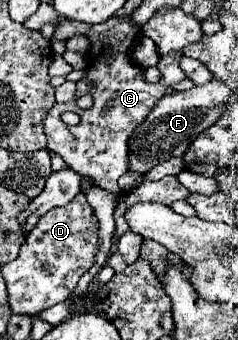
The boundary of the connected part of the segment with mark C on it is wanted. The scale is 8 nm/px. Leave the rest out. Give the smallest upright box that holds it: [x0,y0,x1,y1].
[45,17,167,195]

